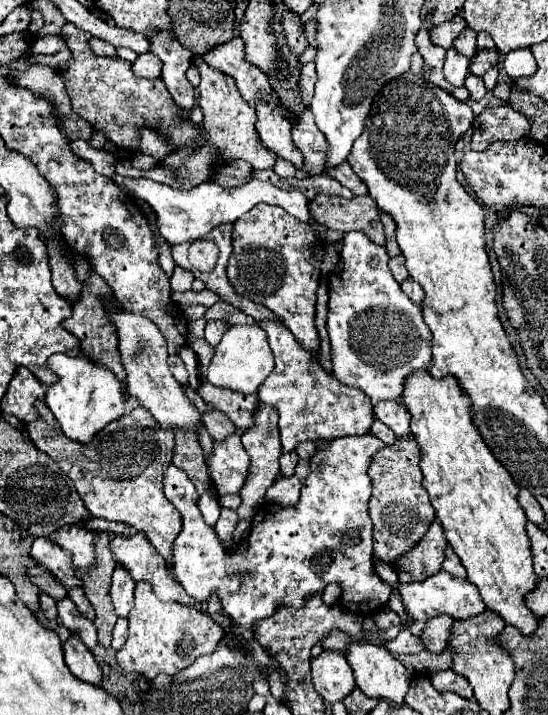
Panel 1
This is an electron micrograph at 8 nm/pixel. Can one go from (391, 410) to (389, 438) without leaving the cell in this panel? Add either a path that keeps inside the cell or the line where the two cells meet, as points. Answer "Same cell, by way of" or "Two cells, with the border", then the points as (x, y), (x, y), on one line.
Two cells, with the border (375, 418), (378, 418), (383, 424), (386, 424), (388, 427), (390, 427), (390, 429), (397, 435), (397, 438)

